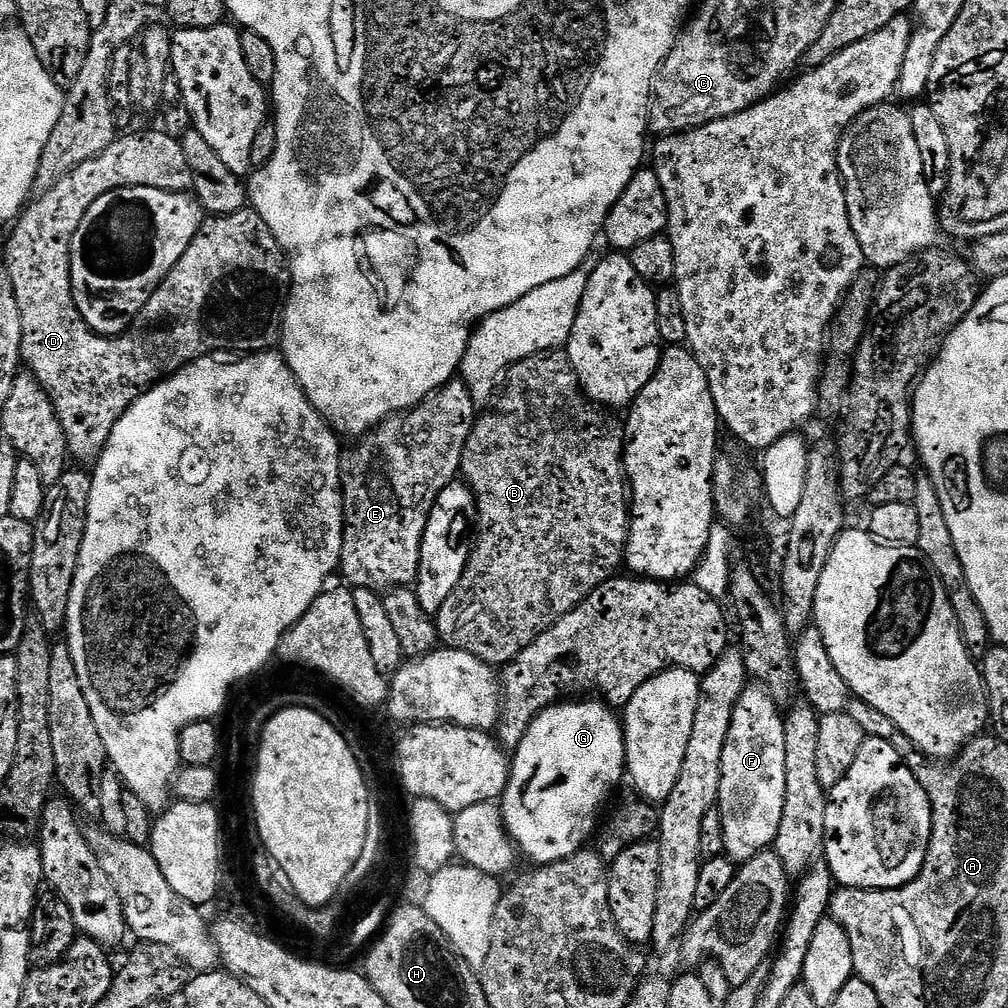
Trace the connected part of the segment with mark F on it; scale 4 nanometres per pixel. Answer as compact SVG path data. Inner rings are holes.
M745 687L744 695L736 703L730 734L722 750L718 813L720 812L720 824L724 827L724 848L729 853L724 852L736 862L747 862L751 856L757 856L759 852L775 845L778 826L782 822L782 810L786 806L785 717L776 703L766 695L763 687L752 687Z

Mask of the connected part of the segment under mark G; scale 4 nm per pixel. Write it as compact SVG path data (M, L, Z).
M584 700L581 704L556 702L545 708L533 719L511 757L508 788L502 797L504 827L512 844L523 855L525 852L536 866L557 864L559 860L569 860L581 851L592 831L593 836L597 831L600 807L611 798L620 779L625 779L626 749L621 717L607 703L596 700Z

